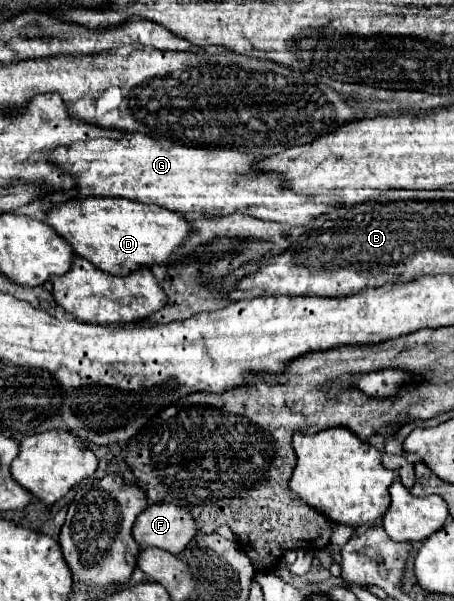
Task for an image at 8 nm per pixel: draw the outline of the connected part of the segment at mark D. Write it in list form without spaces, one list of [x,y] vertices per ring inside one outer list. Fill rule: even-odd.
[[[73,197],[63,205],[53,207],[47,213],[47,223],[63,237],[71,243],[73,251],[79,257],[85,257],[87,261],[91,261],[93,265],[97,265],[99,269],[103,269],[105,273],[111,275],[127,275],[133,273],[141,267],[151,267],[151,265],[167,265],[171,255],[185,243],[185,239],[189,237],[189,233],[193,231],[193,225],[175,211],[169,211],[165,207],[157,207],[157,205],[145,205],[145,203],[137,203],[125,197]]]

